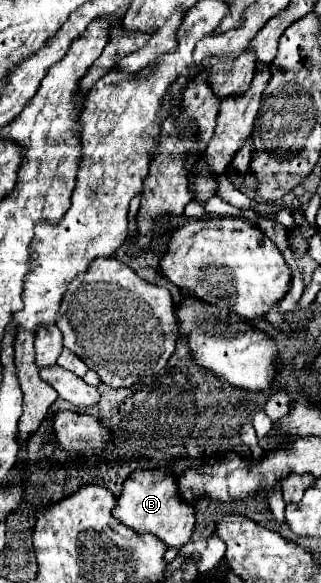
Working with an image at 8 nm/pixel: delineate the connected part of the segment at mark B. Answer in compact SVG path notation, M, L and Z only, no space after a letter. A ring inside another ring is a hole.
M166 467L138 469L124 481L124 491L114 507L114 517L134 529L136 533L154 533L168 547L182 547L190 541L196 523L194 505L184 501L178 491L178 479L174 471Z

